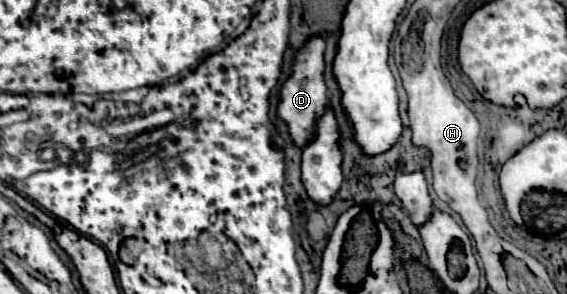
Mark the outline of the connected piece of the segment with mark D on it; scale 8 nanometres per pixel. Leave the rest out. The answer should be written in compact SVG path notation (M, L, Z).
M313 36L313 40L305 40L305 44L295 50L295 58L291 64L291 76L283 82L279 90L279 102L277 102L277 118L283 120L289 128L289 136L297 148L305 148L305 140L309 140L309 132L313 132L313 120L325 112L327 104L327 88L323 82L323 50L325 40L321 36Z

